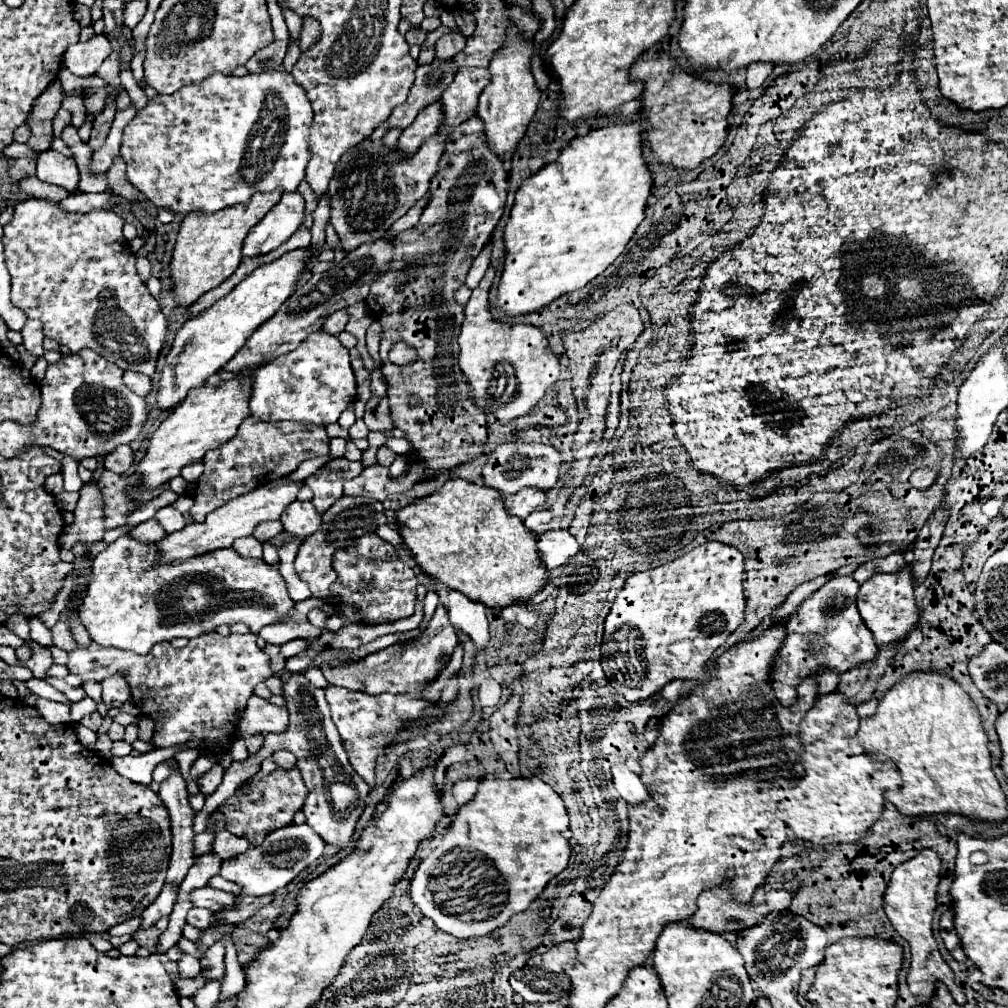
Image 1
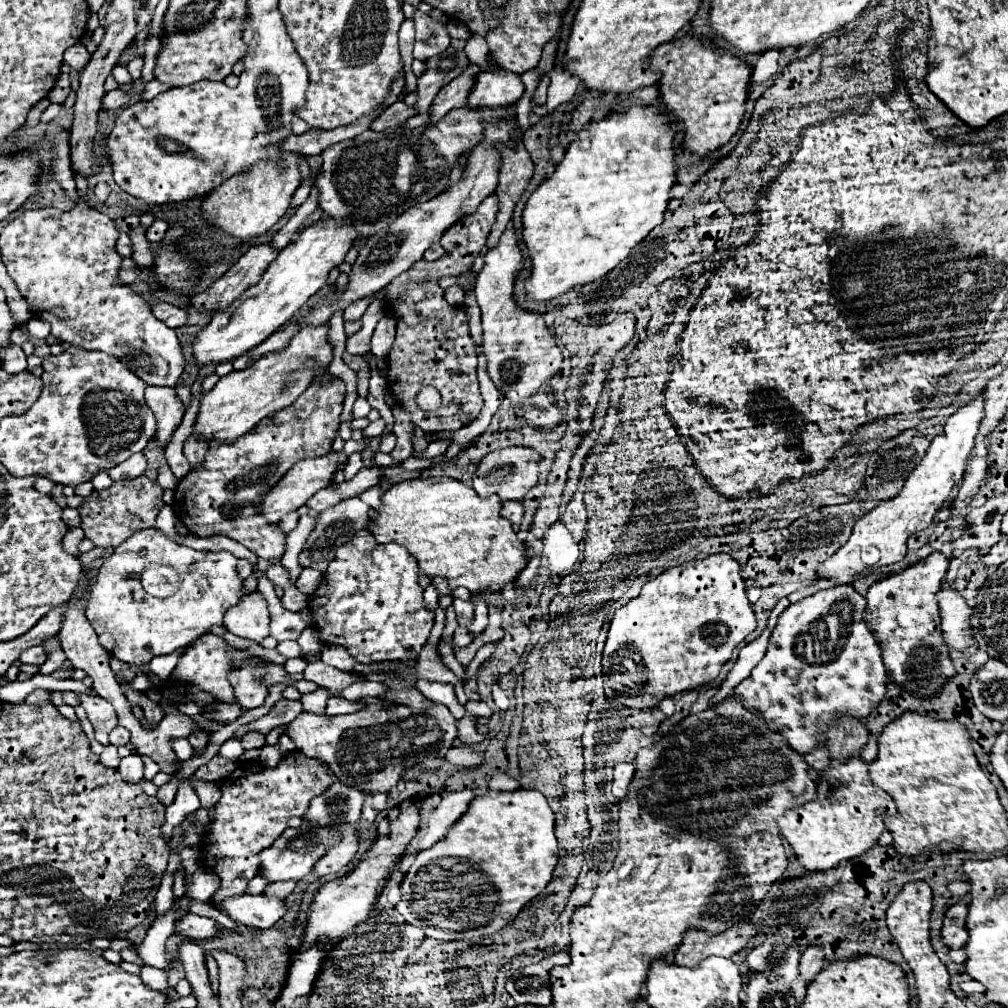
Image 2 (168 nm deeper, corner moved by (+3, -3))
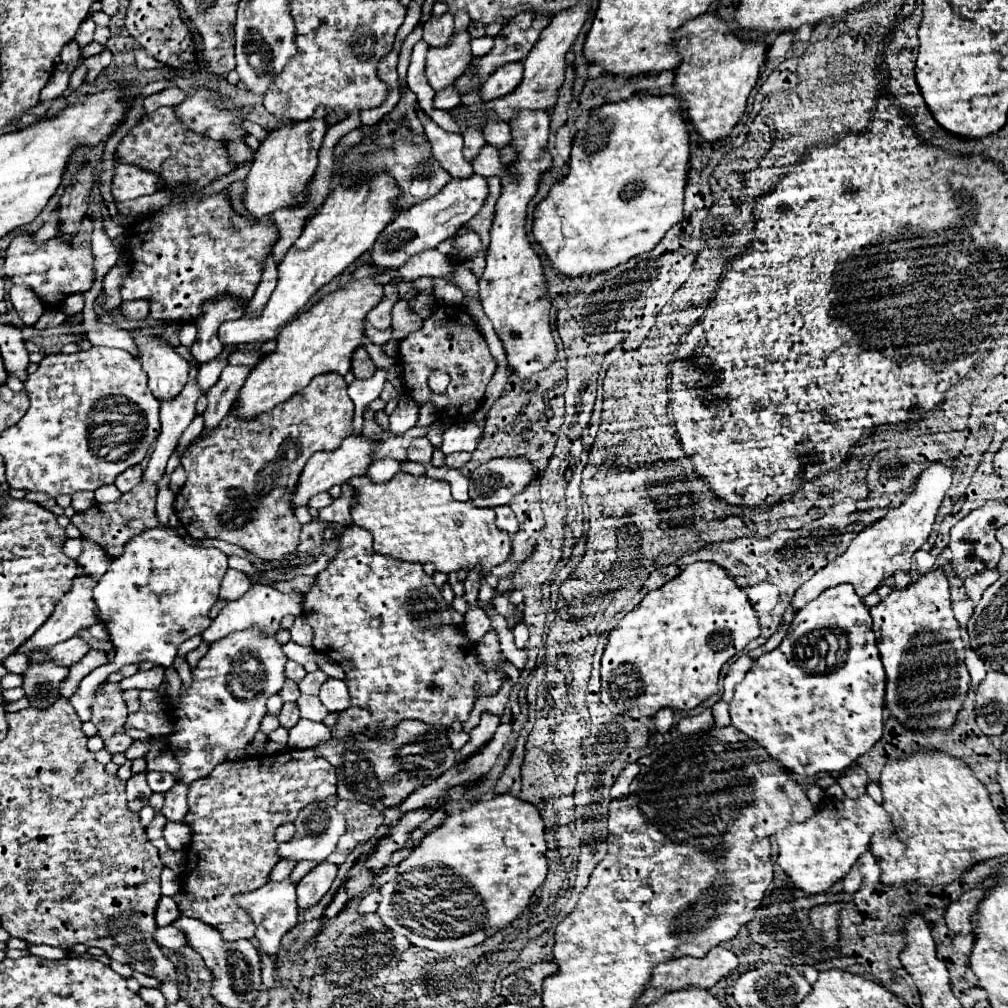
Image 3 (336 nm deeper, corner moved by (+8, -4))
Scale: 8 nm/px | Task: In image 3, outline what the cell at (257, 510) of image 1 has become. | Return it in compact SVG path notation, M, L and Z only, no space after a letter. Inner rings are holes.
M348 436L348 438L344 438L344 442L336 450L332 450L332 452L316 452L306 462L306 466L304 466L300 478L298 478L296 490L292 492L292 508L306 506L306 502L314 494L328 492L332 486L344 484L352 476L362 476L366 472L366 468L370 466L370 462L372 462L370 452L372 452L372 440L368 440L364 436Z

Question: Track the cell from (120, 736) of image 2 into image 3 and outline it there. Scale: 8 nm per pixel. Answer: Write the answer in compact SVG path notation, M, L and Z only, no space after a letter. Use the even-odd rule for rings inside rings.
M120 732L120 734L114 734L112 738L108 738L108 740L104 742L104 748L106 748L110 754L114 754L114 752L124 752L130 744L132 744L132 738L126 736L124 732Z

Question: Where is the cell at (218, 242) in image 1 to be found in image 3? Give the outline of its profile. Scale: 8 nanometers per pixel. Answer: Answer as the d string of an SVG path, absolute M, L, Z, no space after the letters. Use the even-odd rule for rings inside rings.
M318 110L310 120L274 130L260 144L258 152L254 154L250 172L246 174L242 196L242 204L254 220L270 216L276 208L286 208L296 198L296 194L304 190L304 186L314 176L318 164L318 148L322 146L326 128L328 126L324 122L324 110Z

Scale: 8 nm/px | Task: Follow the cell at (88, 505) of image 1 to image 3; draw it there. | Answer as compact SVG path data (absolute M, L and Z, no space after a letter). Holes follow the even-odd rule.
M68 538L64 544L64 554L70 558L78 558L82 554L82 540L80 538Z

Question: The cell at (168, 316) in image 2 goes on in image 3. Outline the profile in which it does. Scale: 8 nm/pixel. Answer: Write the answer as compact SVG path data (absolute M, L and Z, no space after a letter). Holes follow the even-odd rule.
M182 322L178 324L178 338L180 338L180 344L184 346L192 346L192 342L196 340L196 326L192 322Z

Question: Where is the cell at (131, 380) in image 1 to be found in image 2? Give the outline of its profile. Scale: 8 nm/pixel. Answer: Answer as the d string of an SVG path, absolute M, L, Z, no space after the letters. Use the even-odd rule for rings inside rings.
M151 385L145 391L145 403L157 417L157 437L155 439L161 445L161 449L165 449L171 441L171 435L183 421L187 405L181 403L175 389L151 387Z

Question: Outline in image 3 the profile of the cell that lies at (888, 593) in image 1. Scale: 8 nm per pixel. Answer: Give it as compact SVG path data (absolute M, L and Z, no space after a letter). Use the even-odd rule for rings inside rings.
M942 568L922 574L906 588L892 592L870 608L880 632L880 658L886 670L886 706L912 730L948 728L962 708L970 674L964 666L964 644L950 608L948 578Z

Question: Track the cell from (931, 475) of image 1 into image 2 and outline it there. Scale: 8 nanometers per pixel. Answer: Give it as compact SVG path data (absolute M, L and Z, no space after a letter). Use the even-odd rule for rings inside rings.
M979 393L971 403L959 407L959 411L949 417L945 425L945 435L933 439L927 449L927 455L907 477L901 493L889 501L879 503L873 511L861 517L855 523L849 541L833 557L819 565L817 577L833 579L837 585L851 585L865 571L901 561L907 555L907 539L933 523L937 507L947 501L951 489L963 479L967 459L971 455L971 449L975 447L975 435L979 431L983 415L983 393Z

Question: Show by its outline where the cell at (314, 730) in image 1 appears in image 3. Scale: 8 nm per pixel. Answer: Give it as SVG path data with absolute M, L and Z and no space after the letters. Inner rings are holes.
M320 862L316 864L296 886L298 890L298 906L308 908L316 904L330 888L338 874L338 866L330 862Z

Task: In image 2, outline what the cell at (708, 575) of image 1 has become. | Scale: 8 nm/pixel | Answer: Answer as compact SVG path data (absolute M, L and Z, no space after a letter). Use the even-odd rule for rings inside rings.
M719 553L719 555L711 555L703 561L693 561L693 563L687 563L683 567L671 567L667 569L665 573L661 573L659 577L655 579L649 579L641 591L641 595L633 601L629 601L627 605L619 607L613 615L613 621L611 621L611 627L609 627L609 635L607 635L607 643L605 643L605 649L603 649L603 675L607 677L605 679L605 695L607 697L615 697L619 699L625 707L633 707L633 709L651 709L651 707L657 707L659 701L663 701L665 697L673 697L675 693L683 693L683 691L691 691L691 689L701 689L705 683L711 683L717 679L721 667L733 657L733 649L749 635L757 629L757 619L755 619L755 613L751 609L751 603L747 599L747 593L745 593L745 583L739 575L739 563L735 559L731 559L729 555L725 553Z

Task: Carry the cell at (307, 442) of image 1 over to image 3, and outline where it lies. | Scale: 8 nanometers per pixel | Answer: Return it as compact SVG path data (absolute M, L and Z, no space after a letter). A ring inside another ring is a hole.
M340 374L316 376L288 402L274 406L254 420L236 420L236 416L230 412L214 430L196 438L180 458L186 470L186 484L176 494L174 502L178 520L192 538L222 538L264 560L284 558L296 550L298 534L302 528L290 508L290 494L294 492L298 476L314 452L336 450L340 442L352 434L352 414L354 406L348 398L346 382Z

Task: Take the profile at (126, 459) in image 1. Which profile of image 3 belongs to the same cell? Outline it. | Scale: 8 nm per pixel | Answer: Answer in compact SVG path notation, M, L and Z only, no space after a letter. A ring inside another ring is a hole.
M136 464L136 466L126 468L122 474L118 474L114 486L116 486L120 492L130 492L140 480L142 480L142 468Z

